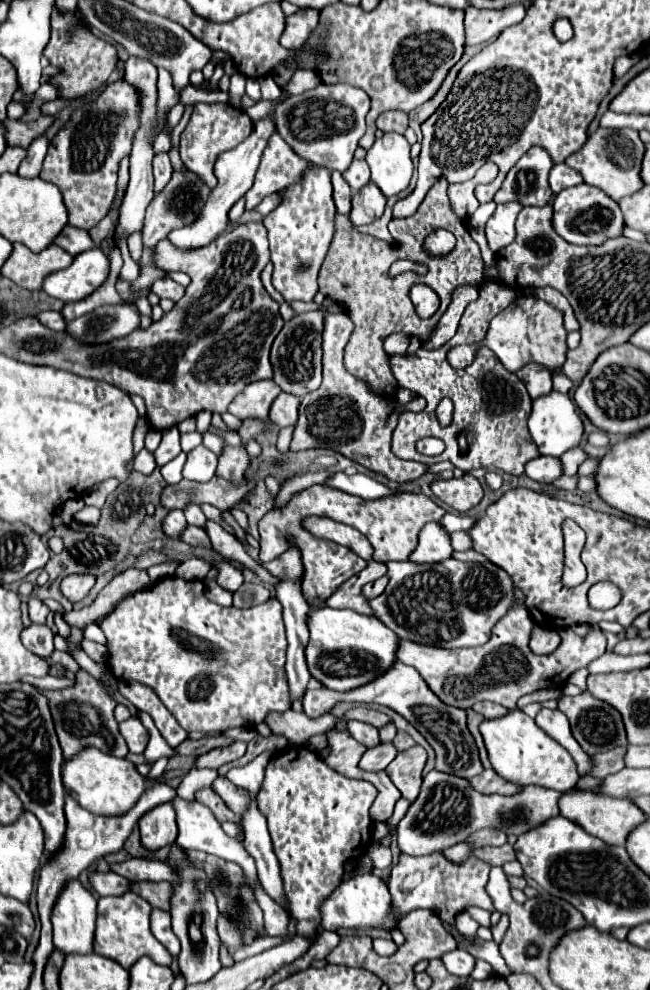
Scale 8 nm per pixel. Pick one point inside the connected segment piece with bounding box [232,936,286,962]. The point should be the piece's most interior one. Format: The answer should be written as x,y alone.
259,945

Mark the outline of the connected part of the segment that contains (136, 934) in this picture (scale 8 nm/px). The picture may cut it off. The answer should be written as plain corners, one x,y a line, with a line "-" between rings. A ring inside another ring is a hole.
126,892
122,896
106,896
98,900
98,918
96,918
96,936
94,936
94,952
106,956
126,970
134,966
134,962
142,956
150,956
154,962
162,966
172,964
172,954
164,950
164,946
154,938
150,930
150,912
152,906
134,892

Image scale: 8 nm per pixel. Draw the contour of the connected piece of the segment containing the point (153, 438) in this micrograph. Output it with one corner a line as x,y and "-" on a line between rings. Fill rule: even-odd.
149,427
148,432
145,436
145,448
150,450
150,452
154,452
156,448
159,446
162,439
162,434
158,430
154,430
154,428

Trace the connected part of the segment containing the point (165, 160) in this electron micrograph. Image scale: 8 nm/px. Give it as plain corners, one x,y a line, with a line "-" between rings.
160,152
158,156
154,156
154,188
156,192
160,192
168,180
172,176
172,164
170,164
170,158
168,158
168,152

